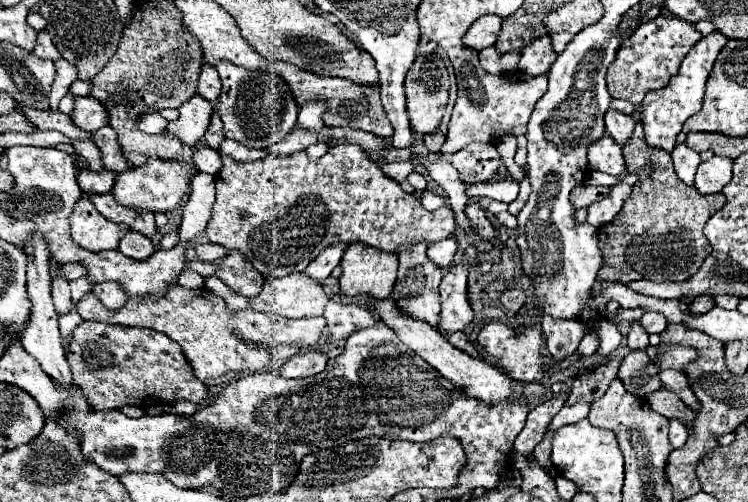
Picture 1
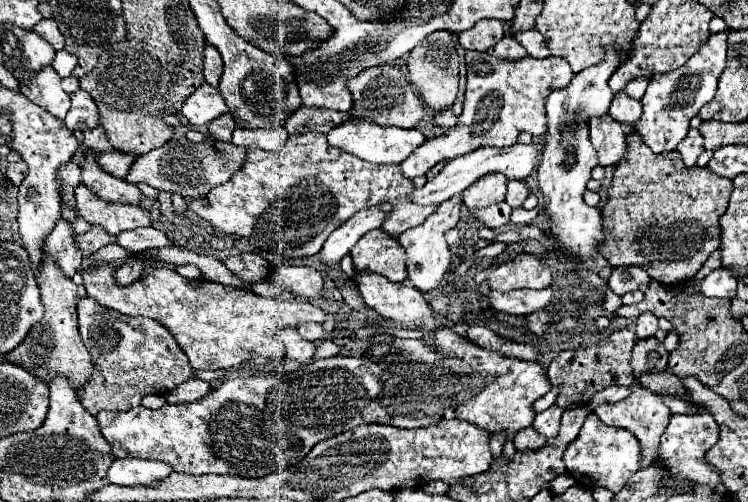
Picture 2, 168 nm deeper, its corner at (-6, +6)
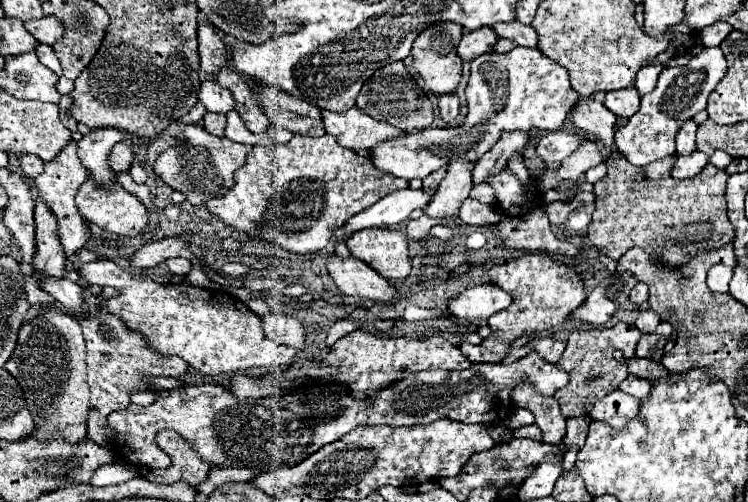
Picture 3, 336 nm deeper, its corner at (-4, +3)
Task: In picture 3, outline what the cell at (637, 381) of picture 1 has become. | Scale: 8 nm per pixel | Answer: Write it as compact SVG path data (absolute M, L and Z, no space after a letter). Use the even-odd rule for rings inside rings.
M656 333L642 335L636 345L636 357L660 363L664 357L664 345L666 345L666 337L662 335L656 335Z

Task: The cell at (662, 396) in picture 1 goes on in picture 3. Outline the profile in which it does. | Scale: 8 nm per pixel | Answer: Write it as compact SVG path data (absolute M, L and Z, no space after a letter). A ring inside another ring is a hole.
M630 359L628 361L628 371L630 375L638 377L638 379L646 379L650 383L656 383L656 381L666 381L670 377L670 373L660 365L660 363L654 363L654 361L648 361L648 359Z

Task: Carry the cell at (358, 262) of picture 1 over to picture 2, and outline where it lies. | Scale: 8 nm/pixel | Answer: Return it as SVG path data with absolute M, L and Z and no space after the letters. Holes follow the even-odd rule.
M384 230L366 232L350 250L354 266L366 272L378 272L390 282L406 280L406 252L400 242Z

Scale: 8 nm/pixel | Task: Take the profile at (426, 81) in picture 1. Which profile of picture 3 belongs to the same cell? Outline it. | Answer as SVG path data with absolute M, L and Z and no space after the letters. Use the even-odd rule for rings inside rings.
M436 23L430 25L426 31L422 31L412 47L412 59L414 59L414 69L420 73L424 79L426 87L434 95L448 95L456 93L456 87L462 77L462 59L456 55L456 45L462 37L462 27L456 23Z

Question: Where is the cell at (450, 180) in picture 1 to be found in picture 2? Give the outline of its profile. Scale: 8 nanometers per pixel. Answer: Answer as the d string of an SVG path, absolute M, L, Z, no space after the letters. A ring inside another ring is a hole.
M350 118L348 122L336 126L328 132L330 146L336 146L348 154L354 154L358 158L364 158L364 160L376 162L376 164L400 164L424 140L426 140L426 136L420 130L380 126L380 124L366 120L366 118Z

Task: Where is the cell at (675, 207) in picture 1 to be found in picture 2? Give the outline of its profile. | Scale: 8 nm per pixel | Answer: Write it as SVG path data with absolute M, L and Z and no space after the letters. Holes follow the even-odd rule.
M638 134L626 136L626 154L614 166L612 182L606 188L606 204L602 206L602 230L604 244L600 254L612 266L642 266L650 278L662 284L676 284L690 280L698 268L706 262L706 258L720 248L720 216L728 208L728 198L732 190L732 182L724 176L714 174L708 168L692 166L688 168L678 150L666 154L654 154L644 142L640 142Z

